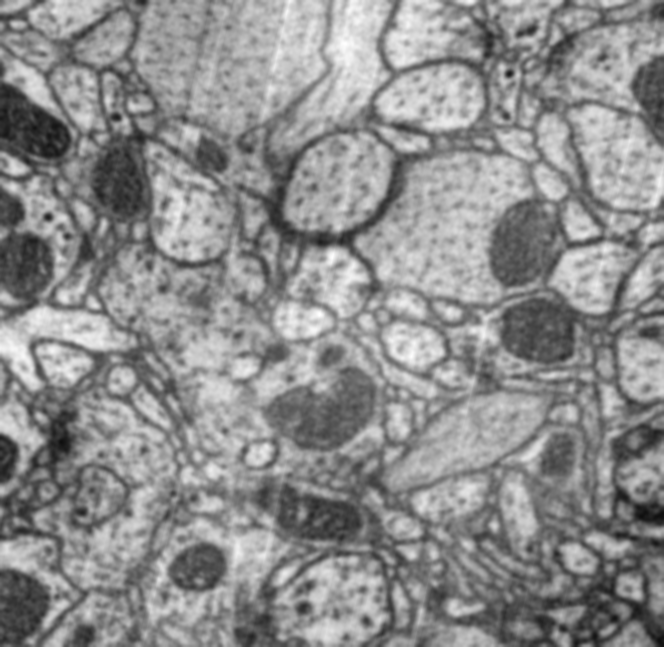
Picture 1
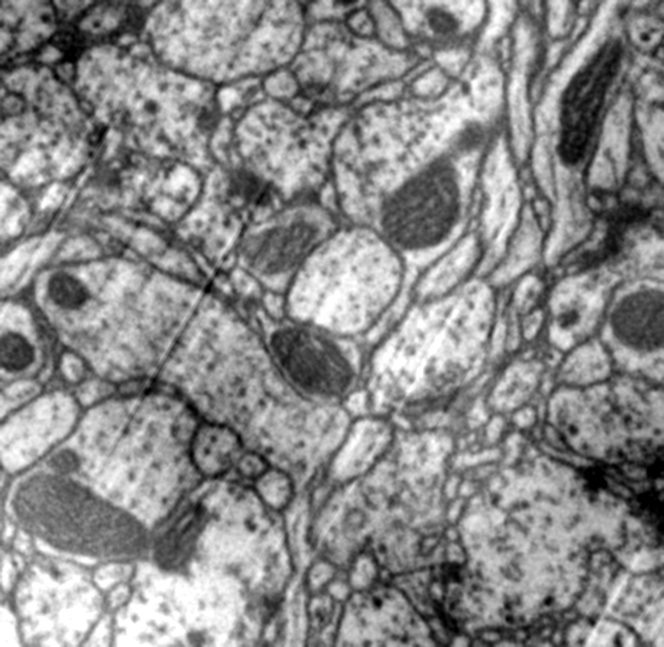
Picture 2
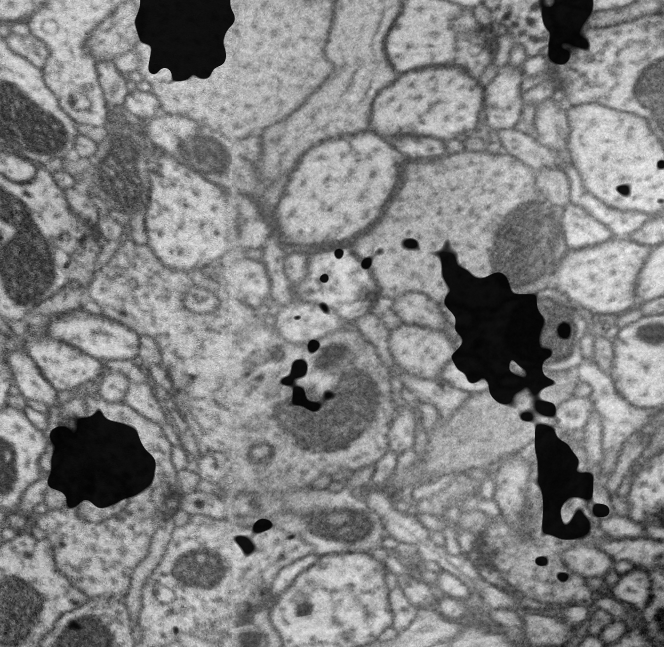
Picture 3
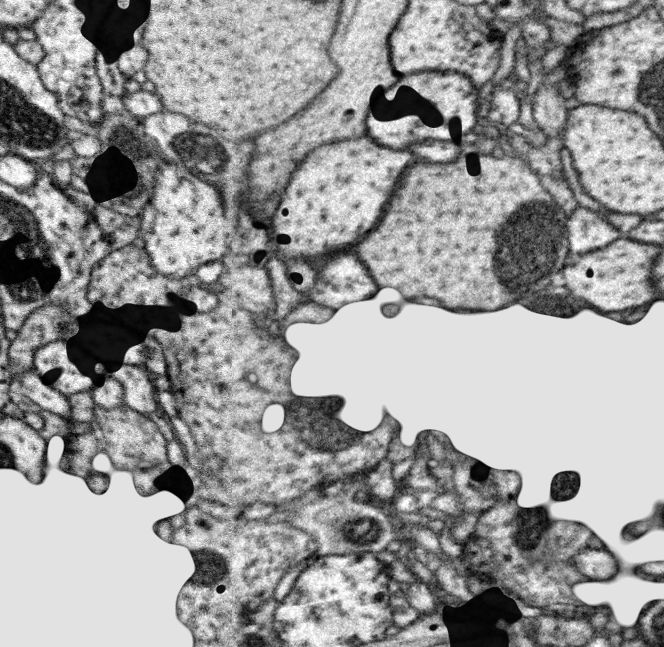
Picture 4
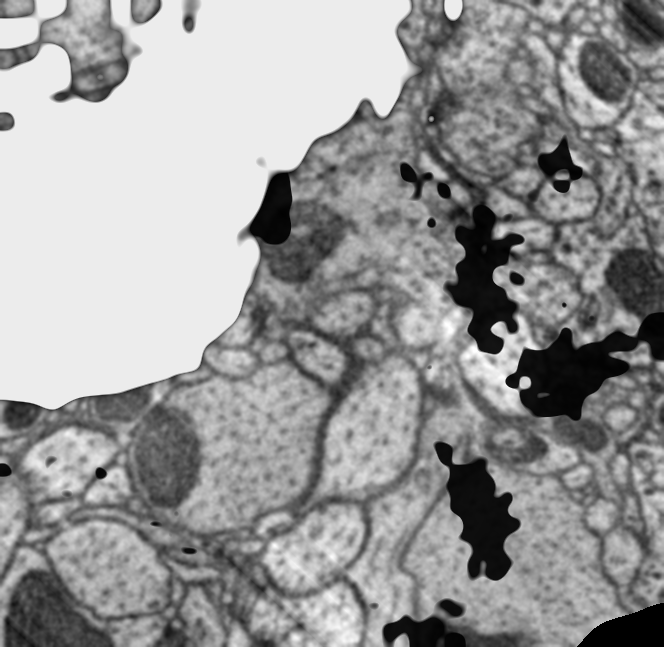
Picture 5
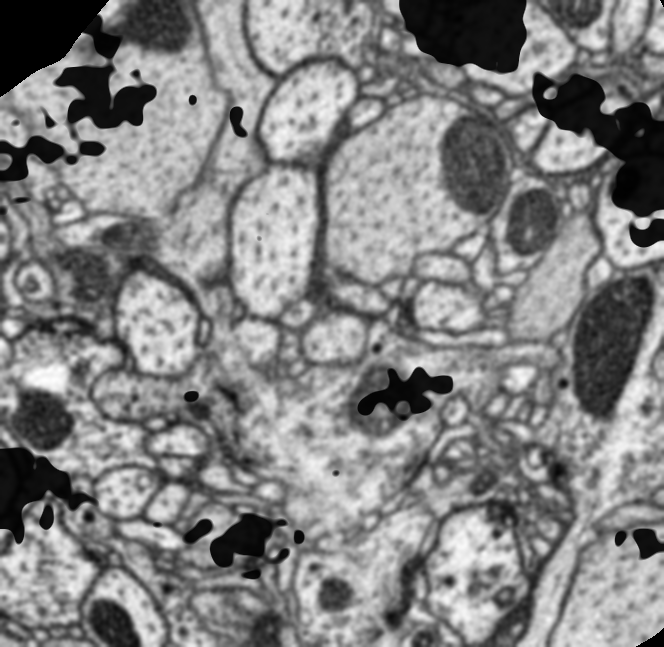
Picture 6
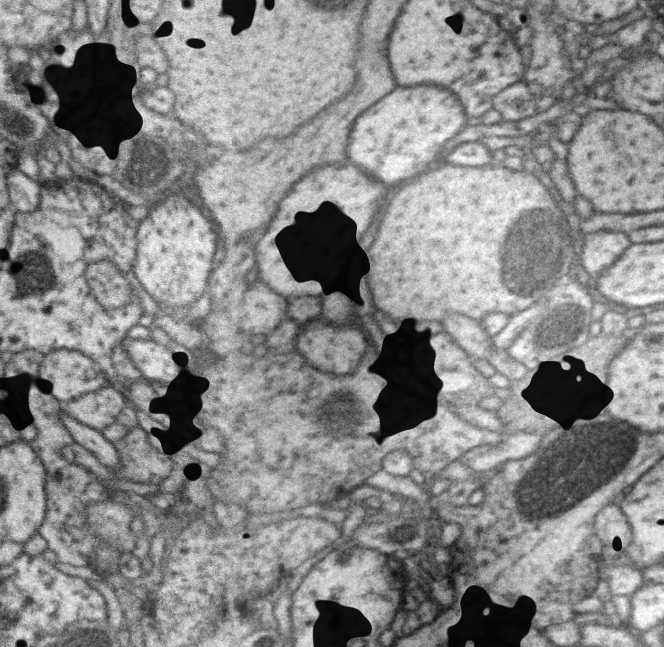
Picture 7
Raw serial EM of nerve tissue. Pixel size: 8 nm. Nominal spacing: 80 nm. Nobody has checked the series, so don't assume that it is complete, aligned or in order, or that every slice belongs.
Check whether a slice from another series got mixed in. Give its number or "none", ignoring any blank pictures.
2

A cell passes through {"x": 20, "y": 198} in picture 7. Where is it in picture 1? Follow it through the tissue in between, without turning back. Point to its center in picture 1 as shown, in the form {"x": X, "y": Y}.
{"x": 8, "y": 164}

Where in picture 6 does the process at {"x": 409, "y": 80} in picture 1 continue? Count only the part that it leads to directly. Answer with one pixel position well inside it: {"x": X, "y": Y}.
{"x": 301, "y": 123}

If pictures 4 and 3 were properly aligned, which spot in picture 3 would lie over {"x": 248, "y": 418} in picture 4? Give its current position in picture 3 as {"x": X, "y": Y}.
{"x": 248, "y": 418}

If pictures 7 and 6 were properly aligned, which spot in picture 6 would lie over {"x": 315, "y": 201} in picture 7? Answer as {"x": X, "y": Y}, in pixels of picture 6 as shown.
{"x": 259, "y": 224}

